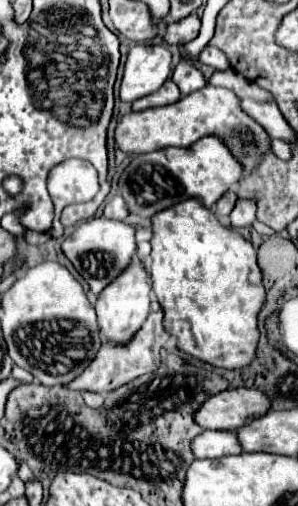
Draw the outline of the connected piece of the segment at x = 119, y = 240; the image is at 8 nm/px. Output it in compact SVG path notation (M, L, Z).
M91 218L79 224L79 228L75 228L75 232L63 242L65 256L71 260L75 270L85 278L93 294L99 294L123 268L127 268L135 248L137 246L133 226L105 218Z

